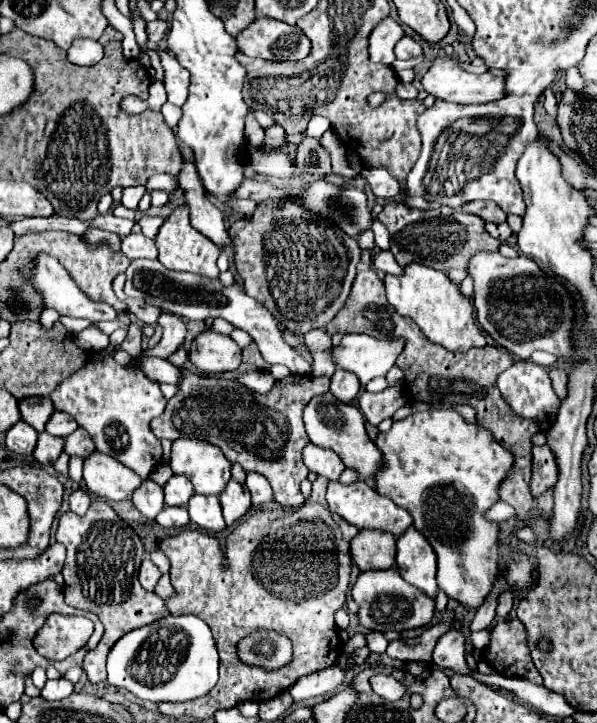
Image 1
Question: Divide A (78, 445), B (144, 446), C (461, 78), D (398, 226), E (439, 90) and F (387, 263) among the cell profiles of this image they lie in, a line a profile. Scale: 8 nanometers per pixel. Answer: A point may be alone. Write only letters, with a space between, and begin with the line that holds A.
A
B
C E
D
F

